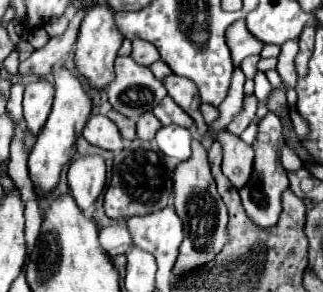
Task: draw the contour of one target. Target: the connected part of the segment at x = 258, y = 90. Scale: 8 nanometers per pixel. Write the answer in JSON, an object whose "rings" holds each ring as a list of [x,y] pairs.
{"rings":[[[257,72],[255,74],[255,96],[259,98],[259,102],[261,104],[265,104],[267,102],[267,98],[269,98],[269,94],[271,94],[271,84],[269,84],[269,80],[267,80],[267,76],[265,76],[265,72]]]}

